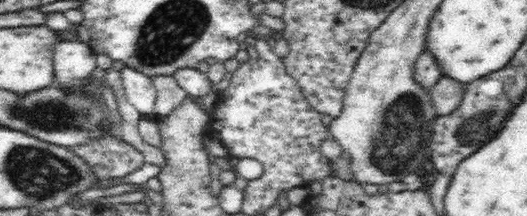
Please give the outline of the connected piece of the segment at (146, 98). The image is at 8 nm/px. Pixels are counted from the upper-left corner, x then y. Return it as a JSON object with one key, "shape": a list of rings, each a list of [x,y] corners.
{"shape":[[[125,65],[120,70],[120,76],[125,99],[142,115],[154,113],[156,88],[153,86],[152,77]]]}

